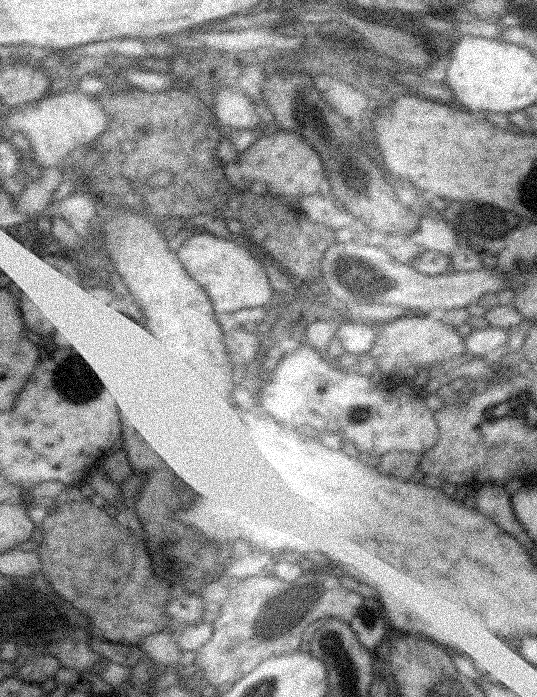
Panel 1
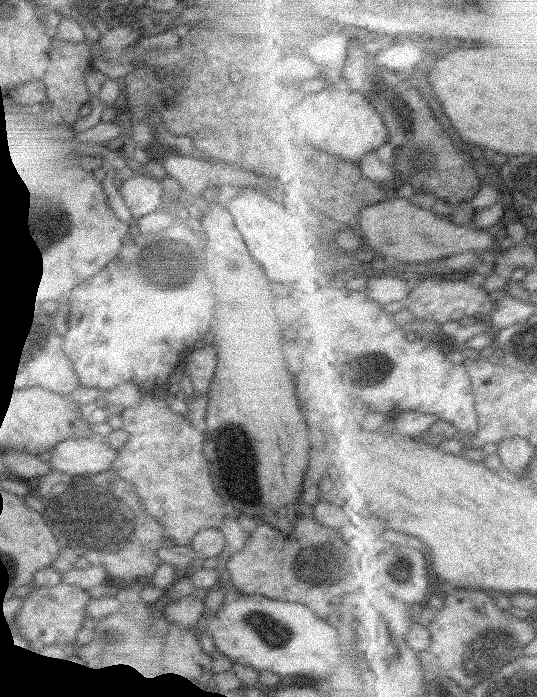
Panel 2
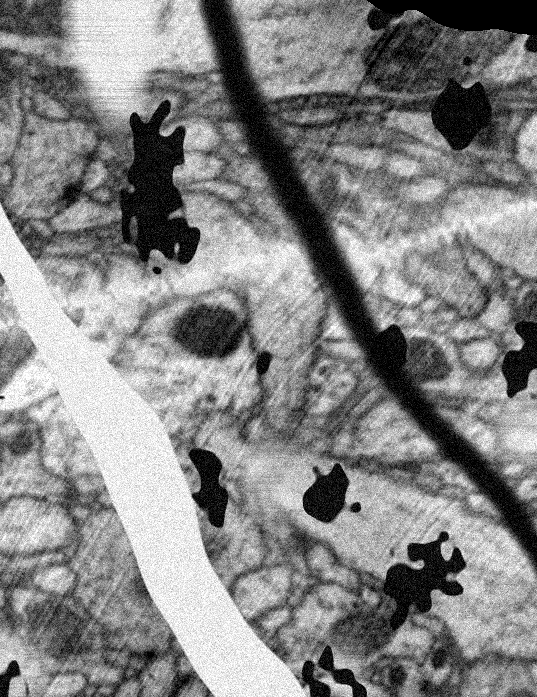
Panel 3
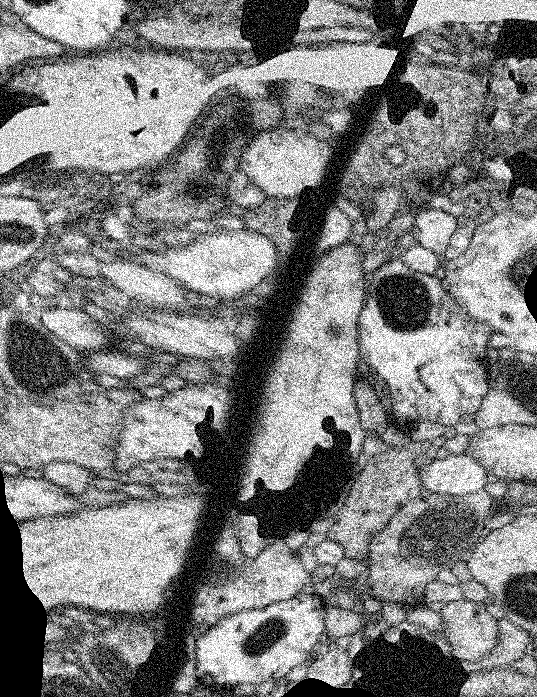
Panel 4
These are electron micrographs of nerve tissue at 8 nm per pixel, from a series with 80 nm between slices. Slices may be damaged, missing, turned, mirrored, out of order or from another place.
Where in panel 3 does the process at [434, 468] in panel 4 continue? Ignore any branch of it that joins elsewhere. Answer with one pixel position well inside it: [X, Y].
[60, 580]

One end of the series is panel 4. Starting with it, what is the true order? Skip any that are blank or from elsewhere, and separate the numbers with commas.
4, 2, 1, 3

